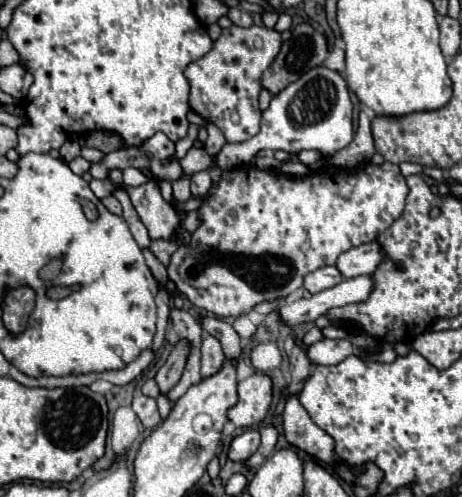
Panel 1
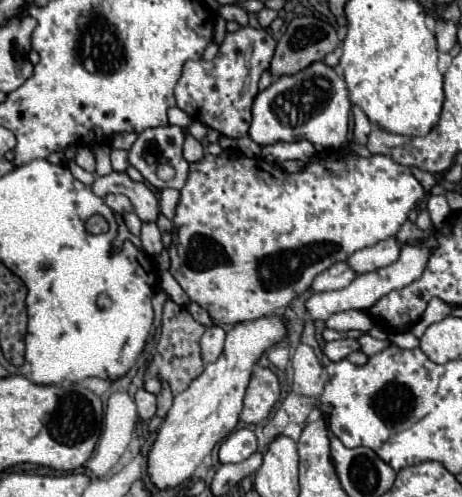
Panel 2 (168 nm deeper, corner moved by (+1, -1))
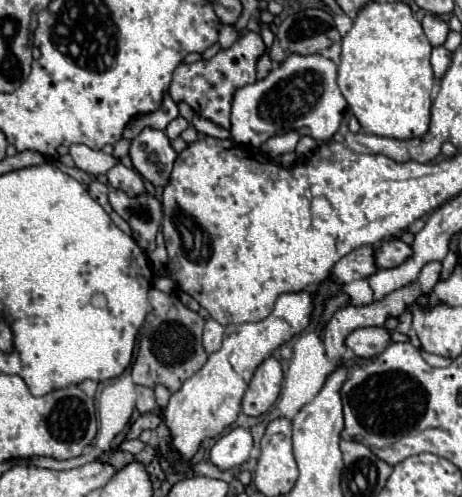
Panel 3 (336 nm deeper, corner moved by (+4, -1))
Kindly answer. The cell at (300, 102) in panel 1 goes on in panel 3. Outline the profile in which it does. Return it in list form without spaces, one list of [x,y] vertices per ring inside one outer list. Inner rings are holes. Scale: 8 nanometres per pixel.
[[[292,54],[264,80],[236,90],[230,134],[234,142],[250,148],[260,148],[268,138],[292,130],[316,142],[328,142],[338,132],[346,106],[348,102],[336,84],[336,64],[332,60],[322,54]]]

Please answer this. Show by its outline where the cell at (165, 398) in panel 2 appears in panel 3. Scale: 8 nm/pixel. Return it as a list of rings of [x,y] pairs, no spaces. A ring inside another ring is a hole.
[[[156,412],[142,414],[142,416],[132,424],[132,428],[130,428],[130,432],[128,432],[128,438],[138,438],[142,430],[146,430],[146,428],[154,430],[160,422],[162,422],[162,416],[160,416],[160,414],[156,414]]]

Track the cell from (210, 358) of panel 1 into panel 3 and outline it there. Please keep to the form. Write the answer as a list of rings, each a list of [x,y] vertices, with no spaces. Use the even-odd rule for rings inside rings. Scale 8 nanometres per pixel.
[[[212,318],[206,320],[206,324],[204,324],[204,338],[202,338],[206,354],[212,354],[212,352],[220,350],[220,346],[222,346],[222,334],[224,334],[224,326],[222,324],[218,324]]]

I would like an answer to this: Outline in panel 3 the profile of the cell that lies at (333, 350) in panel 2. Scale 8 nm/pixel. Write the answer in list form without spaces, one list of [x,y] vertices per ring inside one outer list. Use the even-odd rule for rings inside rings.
[[[360,328],[346,338],[346,346],[360,358],[370,358],[384,352],[390,344],[386,328]]]

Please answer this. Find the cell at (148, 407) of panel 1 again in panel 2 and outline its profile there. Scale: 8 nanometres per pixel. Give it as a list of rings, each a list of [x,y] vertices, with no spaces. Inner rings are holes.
[[[141,388],[135,394],[135,402],[137,402],[137,408],[139,408],[139,416],[145,422],[149,422],[155,416],[155,394],[149,394],[145,388]]]

